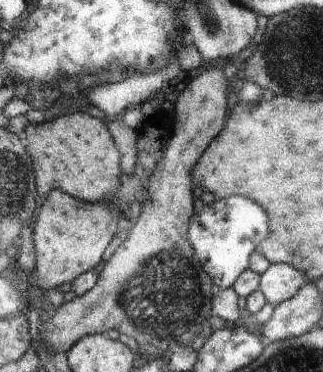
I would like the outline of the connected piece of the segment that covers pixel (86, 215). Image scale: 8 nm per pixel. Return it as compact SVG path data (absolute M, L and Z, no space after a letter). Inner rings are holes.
M158 111L147 118L147 124L144 124L140 131L138 142L139 164L133 174L124 174L122 178L122 187L119 188L115 200L107 202L93 202L79 200L65 190L55 190L51 192L49 200L46 200L41 218L38 218L33 229L36 245L36 269L31 274L35 276L35 282L46 292L54 289L61 289L63 284L73 284L79 276L97 268L107 248L115 240L115 236L120 234L119 217L123 214L129 214L129 209L135 202L144 205L147 202L148 182L155 163L160 157L167 144L171 144L171 137L175 136L176 115L168 115L166 111Z

